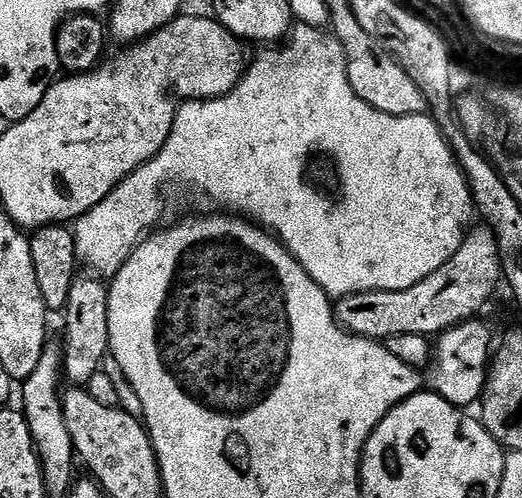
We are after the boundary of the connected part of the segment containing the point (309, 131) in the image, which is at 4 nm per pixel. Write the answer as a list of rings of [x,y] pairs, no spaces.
[[[296,26],[286,40],[287,47],[260,50],[263,52],[252,63],[250,60],[249,66],[240,75],[238,83],[229,94],[218,95],[215,99],[189,99],[180,102],[175,109],[175,120],[169,137],[165,145],[161,145],[159,152],[149,162],[141,164],[133,173],[129,173],[125,181],[118,183],[113,193],[109,193],[109,197],[101,201],[101,205],[93,205],[93,209],[89,209],[87,215],[74,220],[75,248],[79,254],[80,264],[88,263],[92,267],[90,270],[104,280],[114,279],[117,272],[125,265],[127,258],[139,246],[141,236],[144,233],[154,232],[164,222],[162,219],[166,217],[171,202],[174,199],[188,199],[191,203],[212,203],[215,206],[212,208],[220,212],[246,217],[270,231],[303,266],[305,273],[309,273],[309,277],[313,277],[313,281],[321,285],[325,294],[332,297],[366,291],[409,289],[425,277],[429,277],[429,273],[441,269],[441,265],[445,265],[445,261],[449,261],[449,257],[453,257],[453,253],[457,253],[457,249],[462,245],[473,223],[471,214],[474,216],[477,211],[465,173],[459,167],[459,162],[455,160],[447,138],[430,114],[397,117],[389,113],[381,113],[373,109],[373,105],[361,101],[361,97],[353,93],[353,85],[349,85],[346,62],[341,61],[334,50],[331,52],[327,48],[322,34],[324,34],[322,30],[314,27]]]

